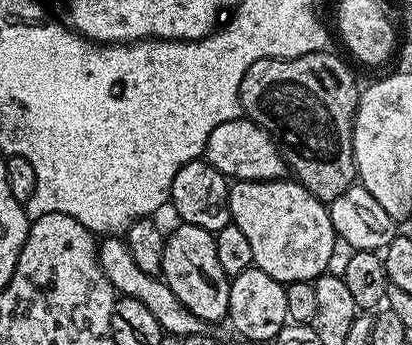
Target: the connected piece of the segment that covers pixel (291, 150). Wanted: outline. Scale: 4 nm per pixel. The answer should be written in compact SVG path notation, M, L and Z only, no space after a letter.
M324 49L314 51L313 53L305 53L301 57L293 57L292 59L262 59L261 61L253 61L253 65L249 65L245 77L241 77L241 85L239 86L239 105L242 114L246 118L253 120L257 126L264 127L271 134L271 138L278 143L279 150L283 152L283 160L286 161L290 174L298 182L302 183L305 189L309 189L309 193L313 193L318 199L323 200L328 205L337 197L341 197L341 193L348 191L357 179L354 159L354 119L361 92L358 86L355 88L354 73L337 56L330 55L329 52L330 50Z

